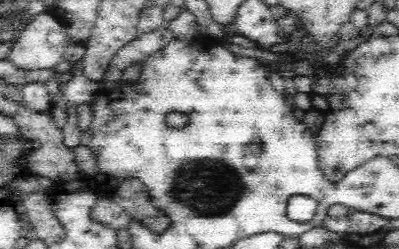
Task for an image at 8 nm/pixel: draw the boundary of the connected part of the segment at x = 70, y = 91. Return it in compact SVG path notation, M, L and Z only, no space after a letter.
M79 62L72 67L72 77L62 87L67 111L82 105L82 103L89 103L101 91L98 83L94 83L83 74L82 65L83 63Z

